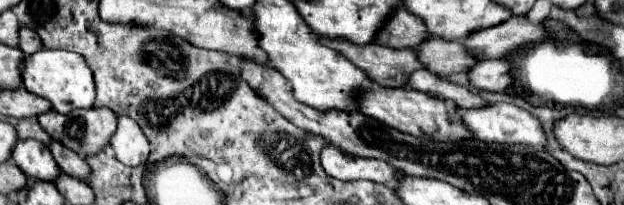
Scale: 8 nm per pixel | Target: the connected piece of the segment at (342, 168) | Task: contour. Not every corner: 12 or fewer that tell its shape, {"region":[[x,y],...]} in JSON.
{"region":[[326,145],[320,163],[340,181],[390,183],[398,175],[384,161],[352,157]]}

